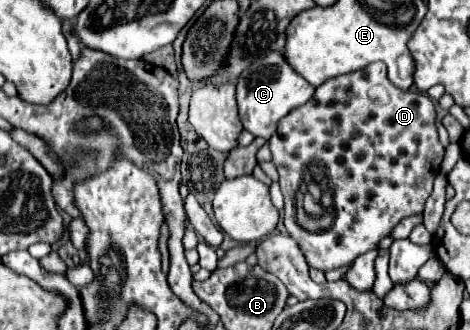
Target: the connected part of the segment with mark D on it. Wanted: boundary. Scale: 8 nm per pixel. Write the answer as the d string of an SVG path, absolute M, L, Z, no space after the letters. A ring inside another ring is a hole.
M374 62L362 70L330 78L318 86L310 102L294 108L290 114L286 114L286 118L282 118L282 122L278 122L276 134L270 138L270 150L284 194L284 226L300 246L310 266L322 272L354 262L358 254L376 248L376 244L388 236L402 218L422 214L444 156L444 146L438 140L432 100L422 92L404 92L396 88L386 76L384 62ZM314 160L326 166L326 178L330 182L336 210L334 224L324 232L308 232L296 222L296 192L306 166Z

